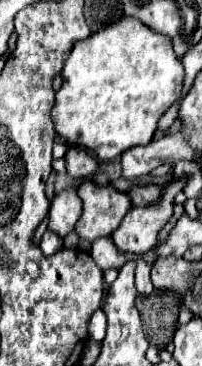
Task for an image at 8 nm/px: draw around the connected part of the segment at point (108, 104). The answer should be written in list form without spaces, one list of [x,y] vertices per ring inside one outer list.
[[[121,18],[115,24],[91,34],[85,40],[75,42],[65,66],[63,86],[55,94],[53,120],[57,134],[71,146],[85,146],[103,160],[111,160],[133,146],[145,146],[151,142],[157,130],[159,118],[181,98],[183,90],[183,64],[173,52],[171,38],[153,32],[137,18]]]

